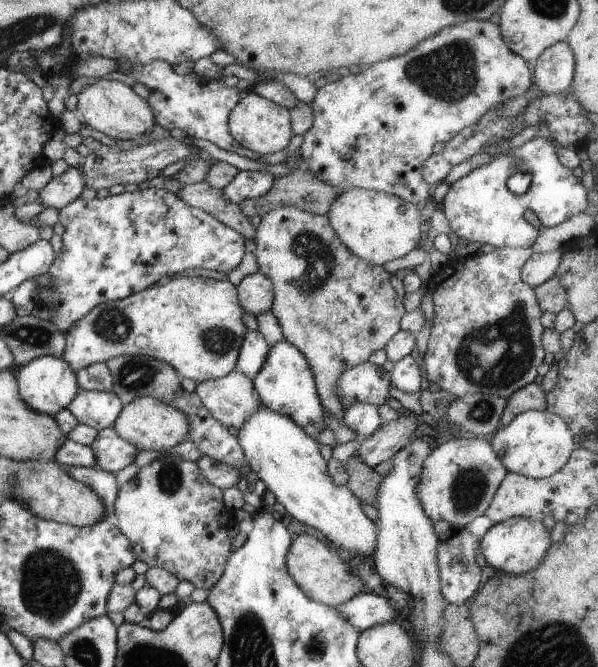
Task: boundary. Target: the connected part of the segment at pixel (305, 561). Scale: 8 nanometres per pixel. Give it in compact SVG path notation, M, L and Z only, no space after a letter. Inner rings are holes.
M300 534L295 539L288 550L286 566L288 566L290 576L296 580L298 587L311 600L336 607L338 604L344 604L350 598L365 592L366 584L364 584L362 577L354 574L349 565L338 557L334 546L328 547L310 534Z

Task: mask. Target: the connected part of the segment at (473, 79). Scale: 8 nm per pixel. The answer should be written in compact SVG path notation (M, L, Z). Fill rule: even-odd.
M489 19L468 20L442 28L404 55L372 64L358 74L346 73L317 90L311 105L314 121L300 146L301 167L338 188L339 195L360 188L394 194L414 205L425 203L432 196L433 187L423 178L422 164L433 154L434 145L446 143L464 128L478 124L496 102L529 94L532 85L532 64L506 46L498 23Z

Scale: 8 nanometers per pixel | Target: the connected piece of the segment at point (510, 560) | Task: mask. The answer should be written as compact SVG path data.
M513 517L494 523L481 540L481 550L487 565L507 574L525 574L542 562L551 544L551 532L542 521Z

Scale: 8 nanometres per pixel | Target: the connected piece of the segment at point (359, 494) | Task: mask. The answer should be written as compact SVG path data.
M356 454L350 456L344 467L348 470L348 488L362 503L375 505L382 476L367 466Z

